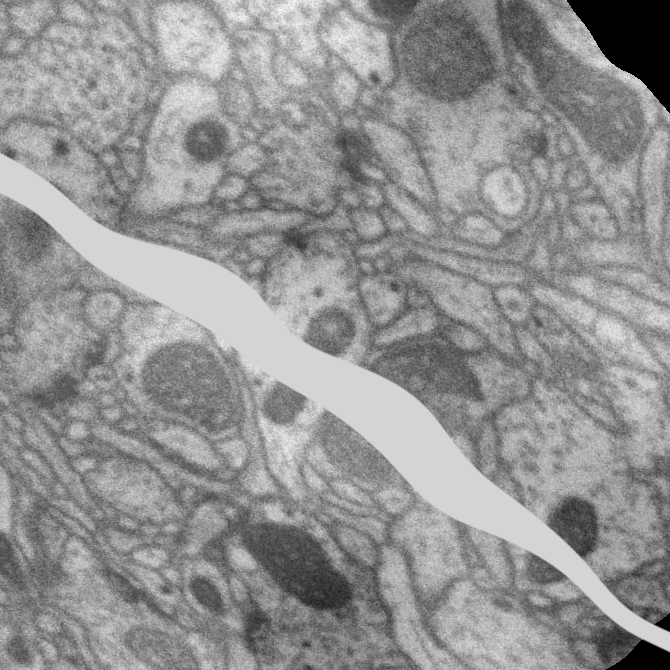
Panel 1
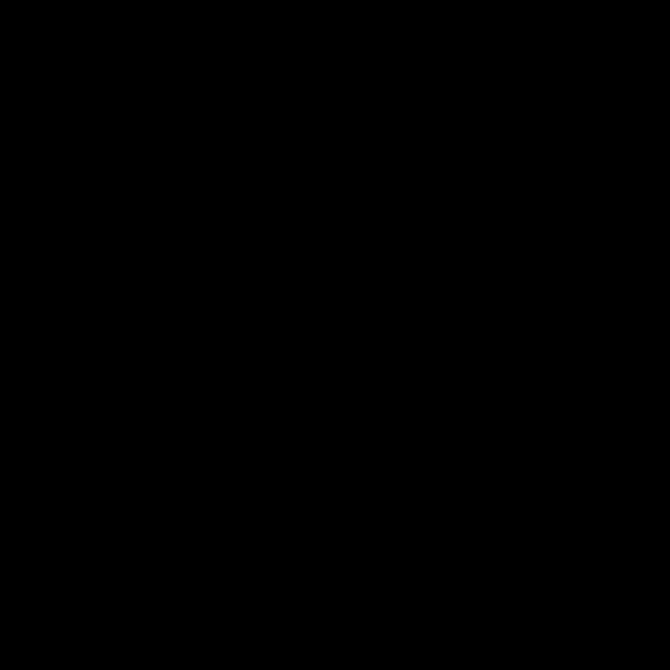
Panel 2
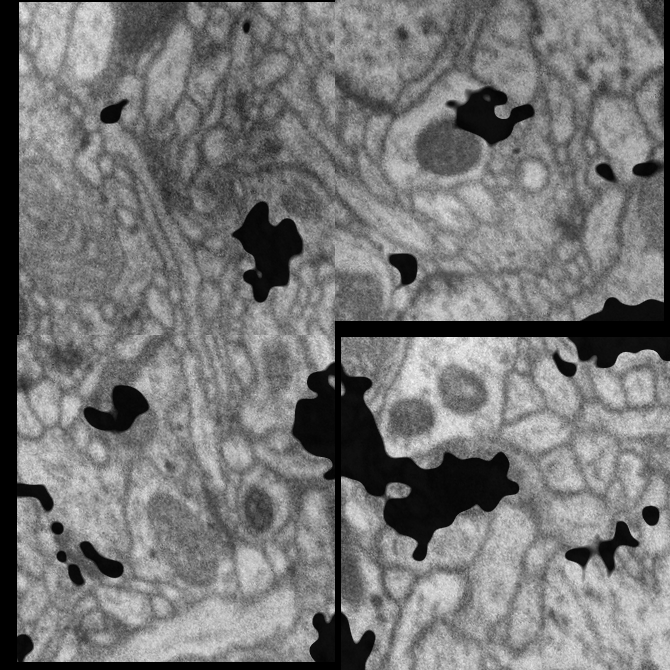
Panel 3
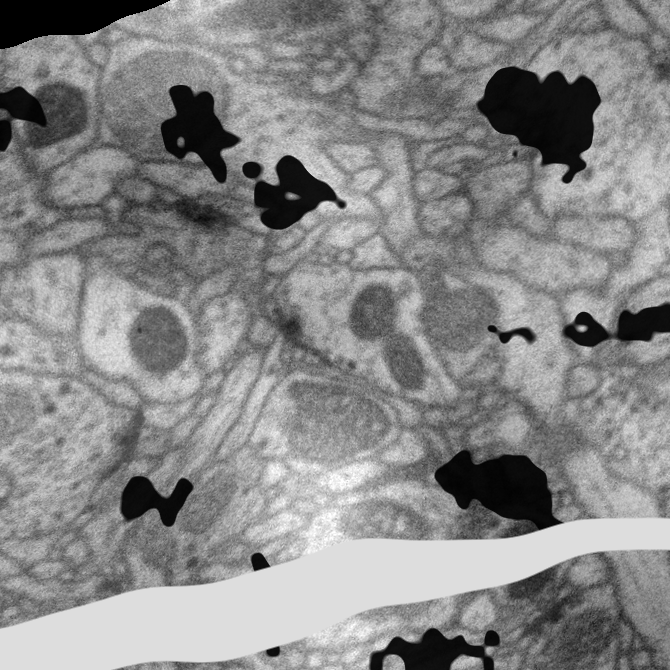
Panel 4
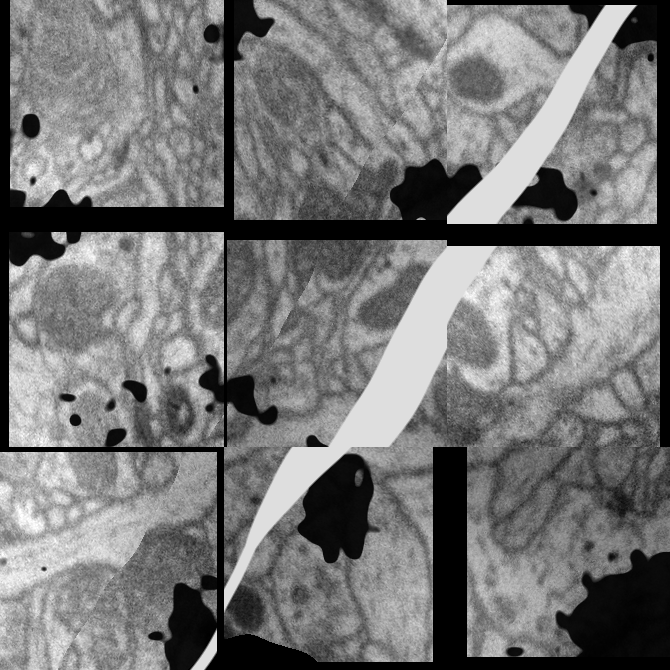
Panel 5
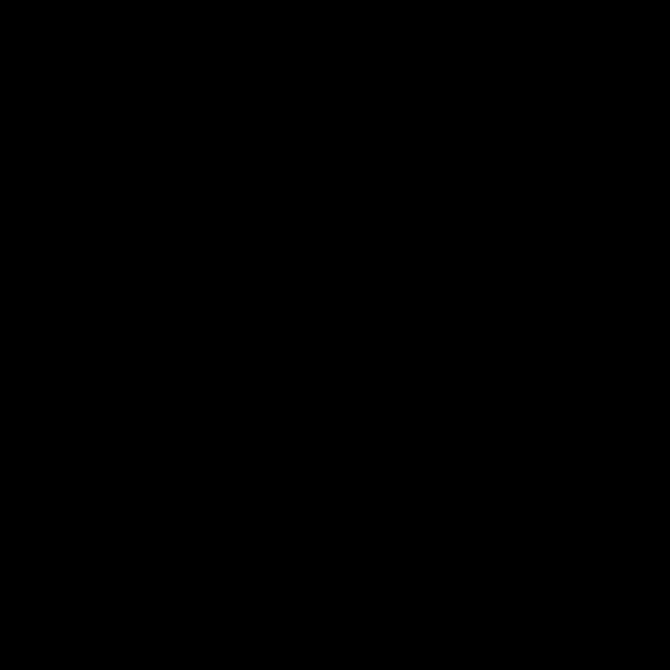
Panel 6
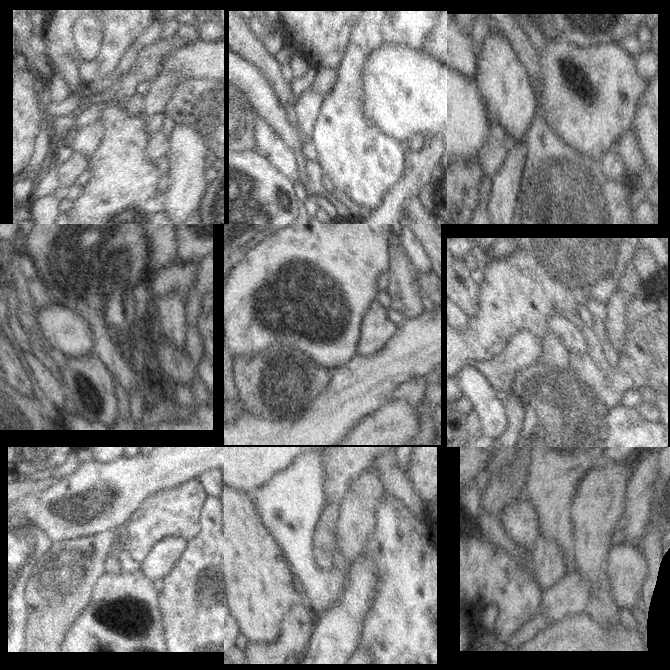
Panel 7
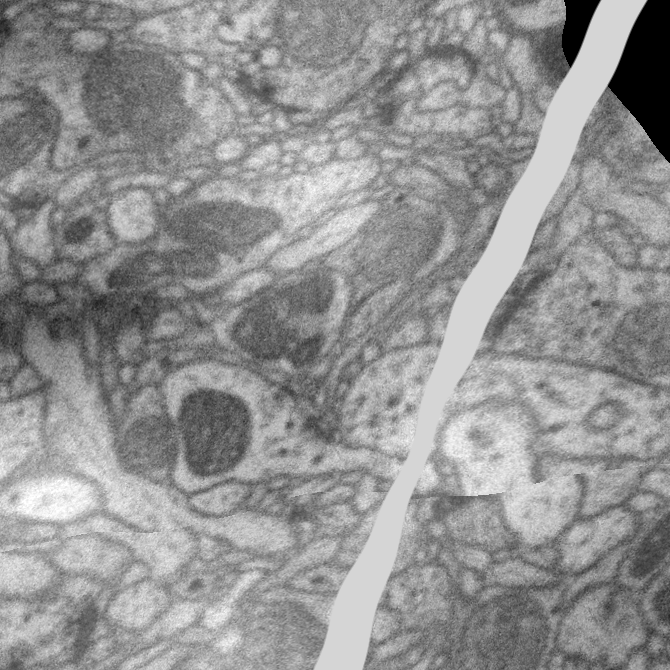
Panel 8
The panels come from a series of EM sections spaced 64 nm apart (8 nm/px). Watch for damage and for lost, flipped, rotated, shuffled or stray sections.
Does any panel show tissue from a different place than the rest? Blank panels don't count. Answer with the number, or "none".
none

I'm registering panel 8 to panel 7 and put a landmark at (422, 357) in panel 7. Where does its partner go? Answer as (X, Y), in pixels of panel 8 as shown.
(244, 540)

